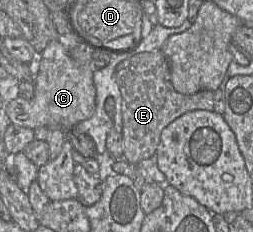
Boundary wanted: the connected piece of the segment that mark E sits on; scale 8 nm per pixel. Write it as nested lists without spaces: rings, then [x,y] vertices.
[[[160,49],[138,53],[122,61],[115,70],[122,97],[123,158],[138,164],[156,154],[163,129],[181,115],[194,110],[214,110],[214,92],[183,95],[174,90],[169,63]]]

